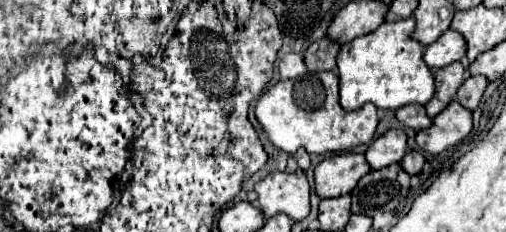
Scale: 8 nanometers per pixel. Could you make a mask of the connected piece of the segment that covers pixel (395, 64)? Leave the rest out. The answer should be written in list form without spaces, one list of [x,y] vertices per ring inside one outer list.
[[[413,17],[391,23],[383,21],[369,35],[341,45],[337,57],[339,103],[345,111],[355,111],[365,103],[373,103],[381,109],[399,109],[409,103],[425,105],[433,97],[433,73],[423,61],[423,45],[411,39],[413,27]]]

